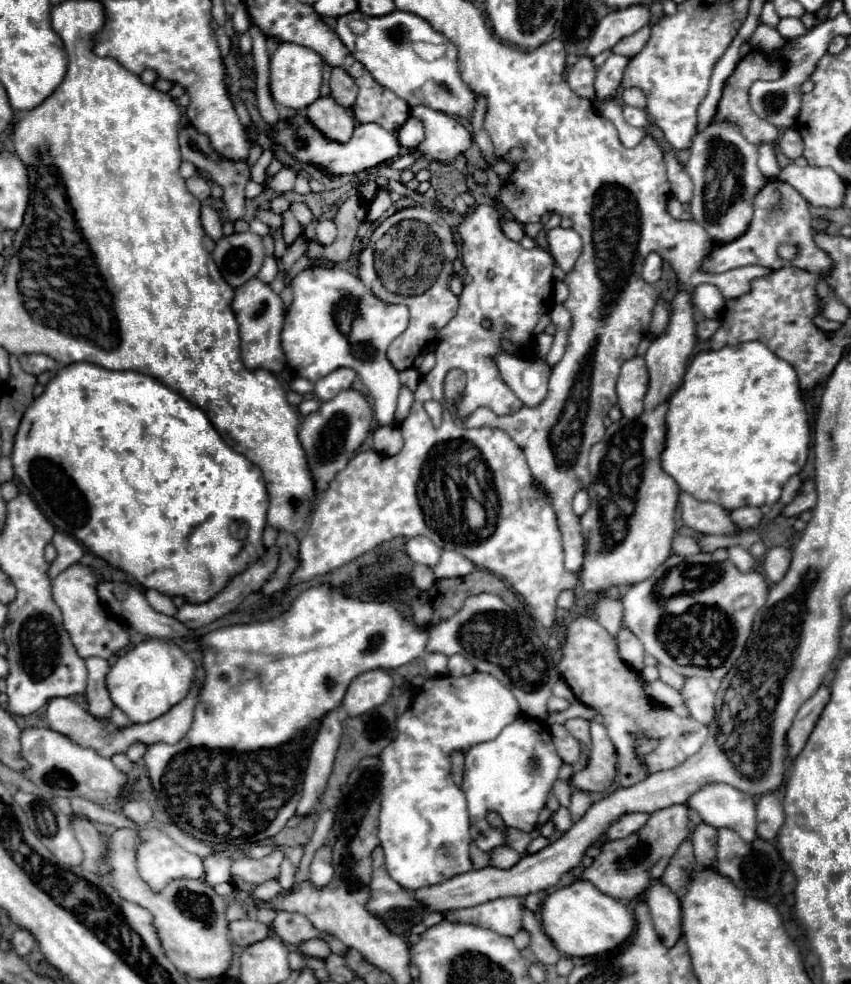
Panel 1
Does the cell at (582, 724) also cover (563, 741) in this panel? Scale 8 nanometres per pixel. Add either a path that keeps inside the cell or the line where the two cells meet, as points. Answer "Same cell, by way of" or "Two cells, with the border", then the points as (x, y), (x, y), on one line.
Two cells, with the border (563, 725), (578, 741), (580, 741), (580, 743), (583, 746)

